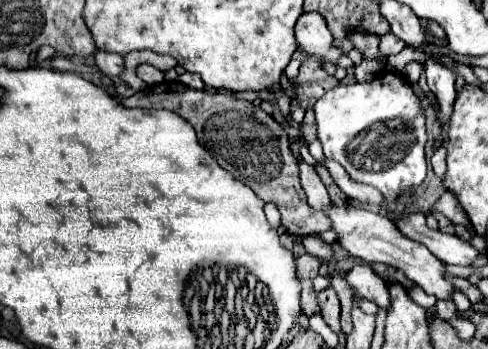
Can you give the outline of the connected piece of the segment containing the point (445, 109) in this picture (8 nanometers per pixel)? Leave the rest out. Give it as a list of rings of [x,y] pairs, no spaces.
[[[434,58],[426,60],[426,76],[428,76],[428,88],[438,100],[438,120],[444,126],[452,114],[454,98],[456,98],[456,74],[448,68],[444,68],[440,62]]]

